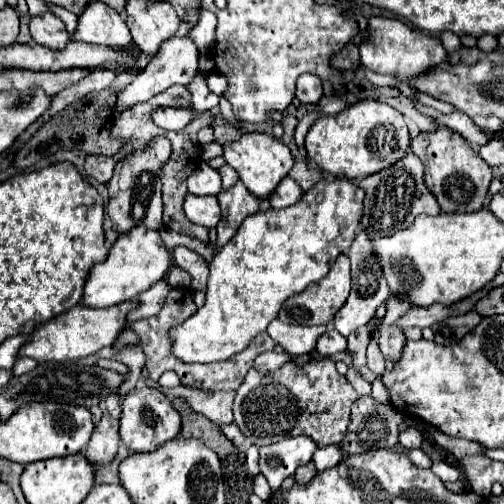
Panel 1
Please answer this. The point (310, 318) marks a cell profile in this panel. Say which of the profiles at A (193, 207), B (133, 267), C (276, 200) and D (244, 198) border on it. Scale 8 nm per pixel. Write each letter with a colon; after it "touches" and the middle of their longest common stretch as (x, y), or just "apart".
A: apart
B: apart
C: apart
D: apart

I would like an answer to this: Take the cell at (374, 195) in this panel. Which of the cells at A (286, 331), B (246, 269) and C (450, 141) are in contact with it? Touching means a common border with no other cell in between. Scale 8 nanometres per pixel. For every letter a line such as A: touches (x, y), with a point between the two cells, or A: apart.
A: apart
B: touches (363, 202)
C: touches (424, 180)

